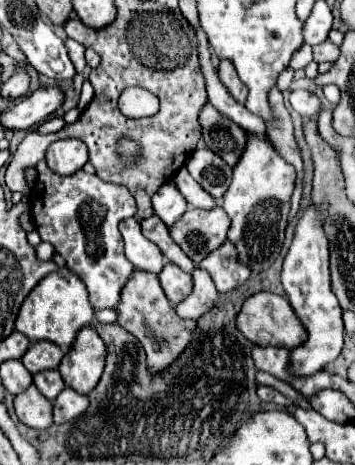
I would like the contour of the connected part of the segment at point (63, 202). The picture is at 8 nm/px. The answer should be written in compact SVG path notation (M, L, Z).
M41 161L29 203L41 241L49 241L65 259L69 271L85 283L93 309L113 309L119 303L123 285L133 273L133 265L123 255L123 239L117 227L121 219L133 217L137 211L131 193L123 185L105 183L85 171L61 177Z

